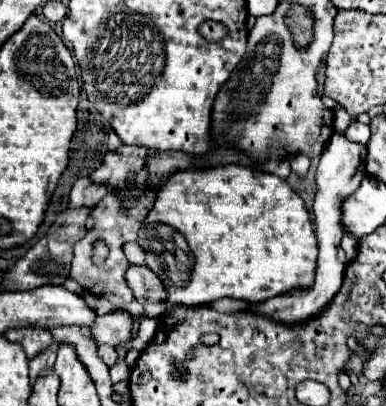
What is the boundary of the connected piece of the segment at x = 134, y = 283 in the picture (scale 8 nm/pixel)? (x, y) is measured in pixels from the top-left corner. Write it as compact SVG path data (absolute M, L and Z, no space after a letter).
M129 266L127 284L135 294L135 300L139 300L141 304L167 300L163 282L159 282L159 278L155 278L155 274L147 266Z

